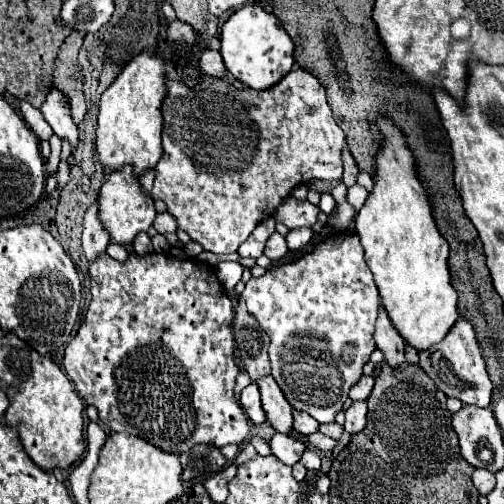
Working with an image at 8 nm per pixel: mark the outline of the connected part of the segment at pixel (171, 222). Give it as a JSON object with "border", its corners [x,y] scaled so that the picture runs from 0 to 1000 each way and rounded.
{"border":[[[315,423],[315,427],[308,431],[304,450],[308,450],[315,462],[323,462],[323,466],[351,458],[351,442],[347,442],[347,435],[343,435],[335,423]]]}

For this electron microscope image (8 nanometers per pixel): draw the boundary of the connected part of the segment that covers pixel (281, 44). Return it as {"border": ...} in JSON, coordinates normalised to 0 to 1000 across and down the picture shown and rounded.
{"border":[[[486,10],[470,18],[438,54],[438,113],[450,141],[482,169],[522,181],[554,165],[581,133],[581,81],[558,54],[558,42],[542,26],[526,26],[510,10]]]}

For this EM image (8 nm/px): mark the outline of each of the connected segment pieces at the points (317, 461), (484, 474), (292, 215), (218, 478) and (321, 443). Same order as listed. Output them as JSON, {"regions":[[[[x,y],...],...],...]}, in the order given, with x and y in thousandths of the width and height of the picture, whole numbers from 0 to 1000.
{"regions":[[[[609,891],[597,907],[597,919],[613,931],[613,935],[633,935],[637,931],[637,907],[621,895],[621,891]]],[[[942,931],[938,962],[946,966],[950,982],[970,982],[970,974],[978,974],[978,966],[982,966],[982,942],[962,931]]],[[[573,387],[558,403],[558,411],[550,411],[542,431],[546,438],[565,442],[573,454],[593,454],[593,450],[621,450],[629,438],[629,423],[633,411],[617,407],[609,395],[593,399],[581,387]]],[[[450,923],[446,931],[438,931],[435,938],[427,938],[423,946],[415,946],[403,958],[403,966],[407,966],[411,982],[423,990],[423,998],[442,998],[450,990],[450,962],[466,946],[466,938],[470,938],[470,927]]],[[[617,859],[613,867],[613,883],[621,887],[621,891],[629,891],[629,895],[657,895],[661,887],[665,887],[665,875],[661,871],[653,871],[649,863],[641,863],[641,859]]]]}

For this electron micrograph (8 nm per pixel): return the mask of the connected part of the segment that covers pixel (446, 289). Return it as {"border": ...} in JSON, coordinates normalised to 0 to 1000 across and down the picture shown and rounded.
{"border":[[[752,236],[752,256],[764,268],[764,284],[756,292],[756,304],[748,308],[748,343],[744,343],[744,371],[732,387],[728,403],[712,419],[704,435],[704,454],[716,474],[720,498],[724,498],[724,522],[740,542],[744,565],[756,585],[756,605],[764,609],[780,649],[788,649],[792,665],[804,673],[804,681],[819,692],[847,696],[851,688],[867,685],[907,641],[907,581],[895,565],[895,542],[887,530],[891,510],[891,486],[879,474],[879,466],[867,458],[859,431],[855,431],[855,407],[847,395],[847,379],[839,375],[835,359],[823,343],[823,315],[804,288],[804,272],[772,236]]]}

